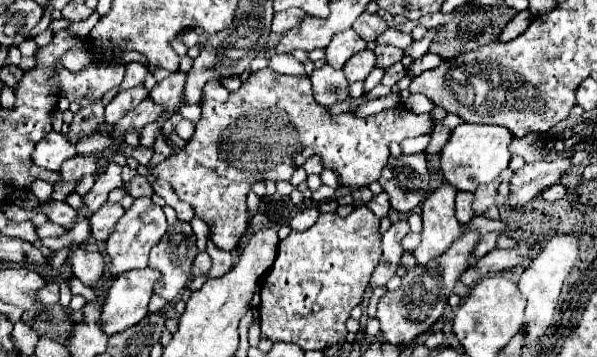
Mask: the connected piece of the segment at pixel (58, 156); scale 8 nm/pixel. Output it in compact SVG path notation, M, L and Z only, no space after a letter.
M51 130L49 136L45 136L43 140L37 142L37 148L33 152L33 162L41 168L47 168L47 170L55 170L59 172L61 164L69 158L69 156L75 156L75 146L69 144L69 140L61 134L61 132L55 132Z

